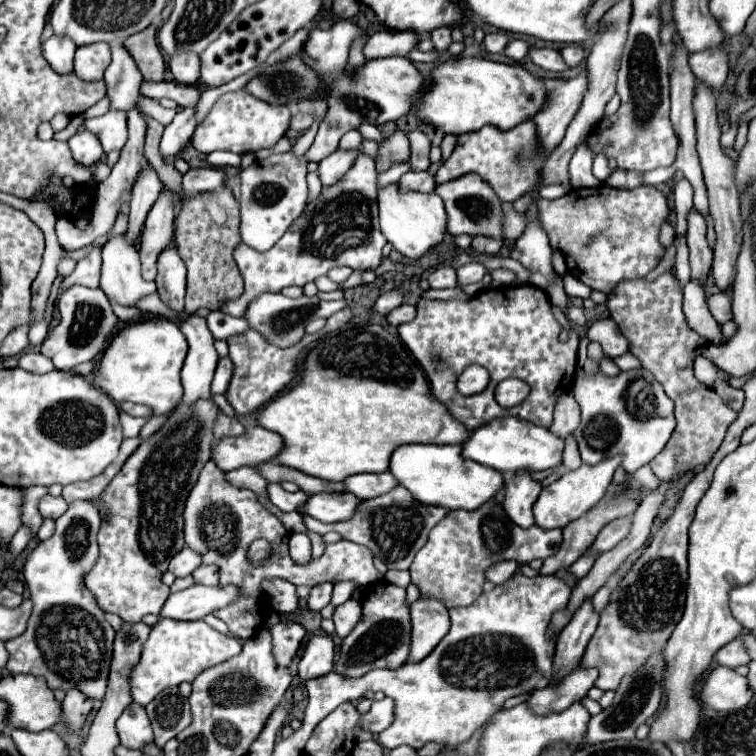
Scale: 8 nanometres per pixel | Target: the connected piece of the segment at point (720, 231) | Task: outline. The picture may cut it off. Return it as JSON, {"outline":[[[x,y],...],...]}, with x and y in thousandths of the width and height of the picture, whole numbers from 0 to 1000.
{"outline":[[[921,107],[921,128],[918,128],[918,149],[921,149],[921,176],[923,176],[923,205],[931,226],[931,242],[937,253],[939,269],[939,292],[947,303],[947,324],[944,324],[944,348],[942,366],[952,385],[963,385],[974,366],[974,343],[981,329],[981,284],[979,284],[979,255],[971,242],[971,213],[955,202],[952,194],[952,168],[947,157],[947,126],[944,120],[931,118],[929,110]]]}

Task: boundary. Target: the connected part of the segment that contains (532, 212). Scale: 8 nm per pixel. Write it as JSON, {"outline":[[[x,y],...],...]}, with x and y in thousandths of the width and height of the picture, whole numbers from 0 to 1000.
{"outline":[[[709,258],[704,271],[698,274],[698,287],[701,287],[701,298],[693,306],[693,311],[683,319],[680,329],[675,332],[675,340],[690,348],[701,358],[701,377],[722,385],[733,372],[746,366],[733,358],[730,327],[725,321],[722,308],[714,303],[709,292]]]}

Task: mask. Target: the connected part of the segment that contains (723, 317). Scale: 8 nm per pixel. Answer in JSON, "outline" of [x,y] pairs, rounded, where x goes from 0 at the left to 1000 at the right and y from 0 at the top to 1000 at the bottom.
{"outline":[[[947,388],[937,393],[937,406],[952,430],[968,422],[968,396],[960,388]]]}

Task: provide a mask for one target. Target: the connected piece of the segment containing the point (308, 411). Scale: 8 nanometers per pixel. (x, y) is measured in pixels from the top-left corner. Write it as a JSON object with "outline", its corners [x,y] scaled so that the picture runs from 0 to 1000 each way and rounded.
{"outline":[[[481,430],[450,438],[447,443],[426,448],[402,475],[397,504],[362,528],[349,533],[341,544],[341,562],[373,578],[373,597],[362,604],[376,618],[426,631],[431,636],[455,636],[468,626],[505,626],[513,623],[516,599],[534,586],[579,586],[598,589],[616,583],[616,565],[601,557],[593,541],[574,528],[558,485],[529,451],[505,430]]]}

